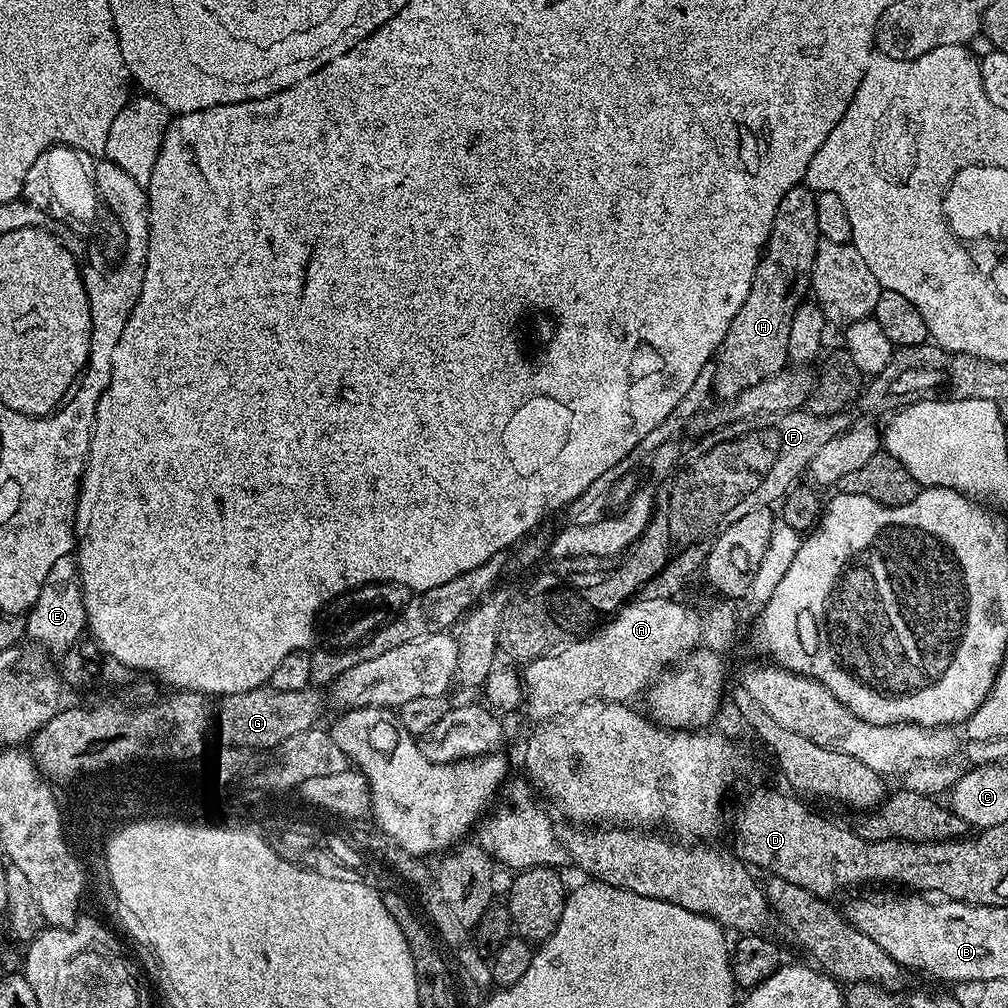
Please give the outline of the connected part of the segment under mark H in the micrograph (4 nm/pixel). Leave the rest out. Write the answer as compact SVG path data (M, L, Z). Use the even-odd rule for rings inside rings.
M807 186L786 190L774 222L770 226L766 251L761 255L750 282L750 294L742 310L734 314L726 338L714 357L715 397L733 401L750 386L785 369L788 359L789 330L792 315L805 299L812 282L816 246L820 240L816 214L817 193ZM805 292L805 296L804 296Z

